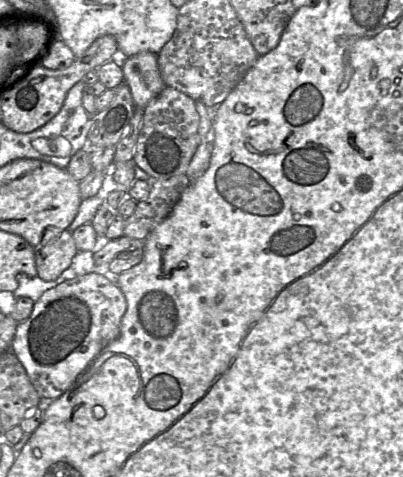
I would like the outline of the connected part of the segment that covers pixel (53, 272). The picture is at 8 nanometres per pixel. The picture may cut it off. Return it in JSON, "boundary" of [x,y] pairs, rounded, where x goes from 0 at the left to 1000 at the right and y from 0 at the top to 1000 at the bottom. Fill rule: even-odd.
{"boundary":[[[156,482],[136,507],[89,520],[87,551],[92,579],[122,591],[139,587],[179,551],[194,522],[179,488]]]}

